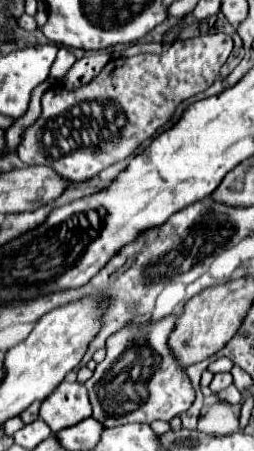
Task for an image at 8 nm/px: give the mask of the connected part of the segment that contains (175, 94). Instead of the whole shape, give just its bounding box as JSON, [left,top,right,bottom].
[17,32,231,182]

